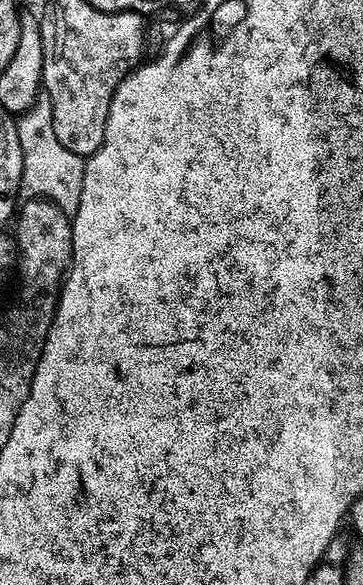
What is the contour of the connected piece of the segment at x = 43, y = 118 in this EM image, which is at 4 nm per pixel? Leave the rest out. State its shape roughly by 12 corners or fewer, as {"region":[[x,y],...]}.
{"region":[[39,92],[16,122],[20,198],[72,217],[85,161],[56,138]]}

